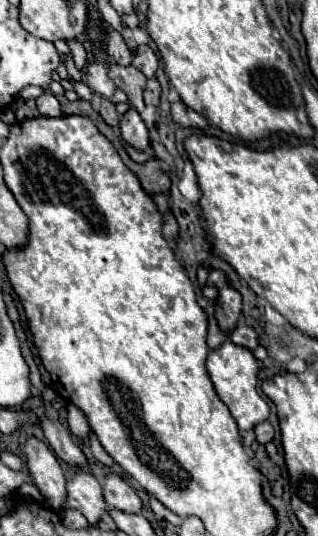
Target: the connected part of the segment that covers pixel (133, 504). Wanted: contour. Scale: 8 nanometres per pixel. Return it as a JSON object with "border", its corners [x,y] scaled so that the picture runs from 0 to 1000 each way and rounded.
{"border":[[[371,886],[333,890],[333,901],[327,901],[327,931],[333,931],[333,942],[340,946],[371,950],[384,957],[440,957],[447,953],[440,927]]]}

